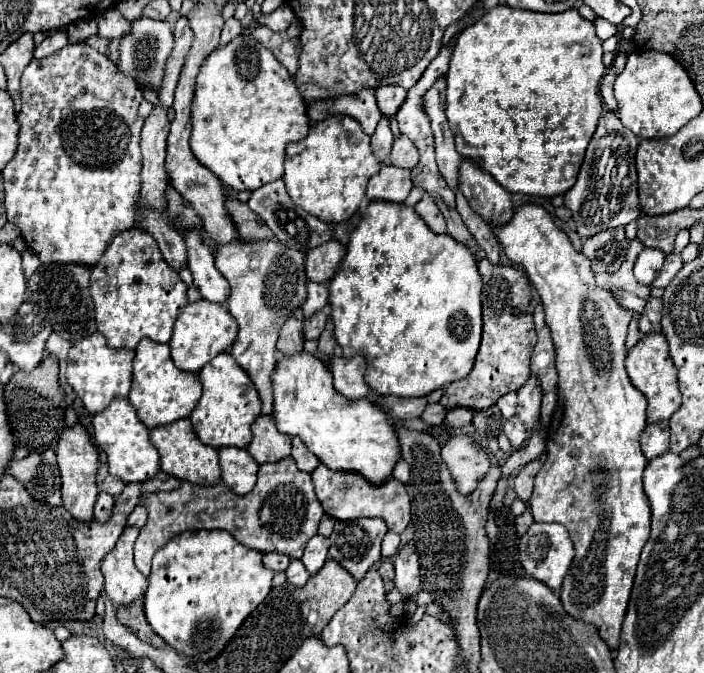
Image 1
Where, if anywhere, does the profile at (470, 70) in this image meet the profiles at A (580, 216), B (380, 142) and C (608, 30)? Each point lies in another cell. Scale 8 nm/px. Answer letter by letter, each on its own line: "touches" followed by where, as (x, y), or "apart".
A: touches (584, 153)
B: apart
C: touches (596, 33)

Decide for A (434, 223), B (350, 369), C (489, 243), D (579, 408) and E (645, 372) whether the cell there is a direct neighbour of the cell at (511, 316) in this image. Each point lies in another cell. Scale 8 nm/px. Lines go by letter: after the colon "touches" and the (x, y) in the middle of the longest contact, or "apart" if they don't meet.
A: apart
B: apart
C: touches (491, 262)
D: touches (526, 276)
E: apart

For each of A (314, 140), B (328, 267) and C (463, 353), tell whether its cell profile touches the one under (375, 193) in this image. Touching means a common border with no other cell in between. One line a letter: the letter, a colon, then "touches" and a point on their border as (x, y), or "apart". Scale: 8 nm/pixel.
A: touches (372, 176)
B: apart
C: touches (387, 200)

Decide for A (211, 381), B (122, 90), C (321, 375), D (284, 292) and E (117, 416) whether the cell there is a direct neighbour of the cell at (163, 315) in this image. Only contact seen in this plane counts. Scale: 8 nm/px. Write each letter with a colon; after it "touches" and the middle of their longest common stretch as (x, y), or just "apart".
A: apart
B: touches (110, 241)
C: apart
D: apart
E: apart

